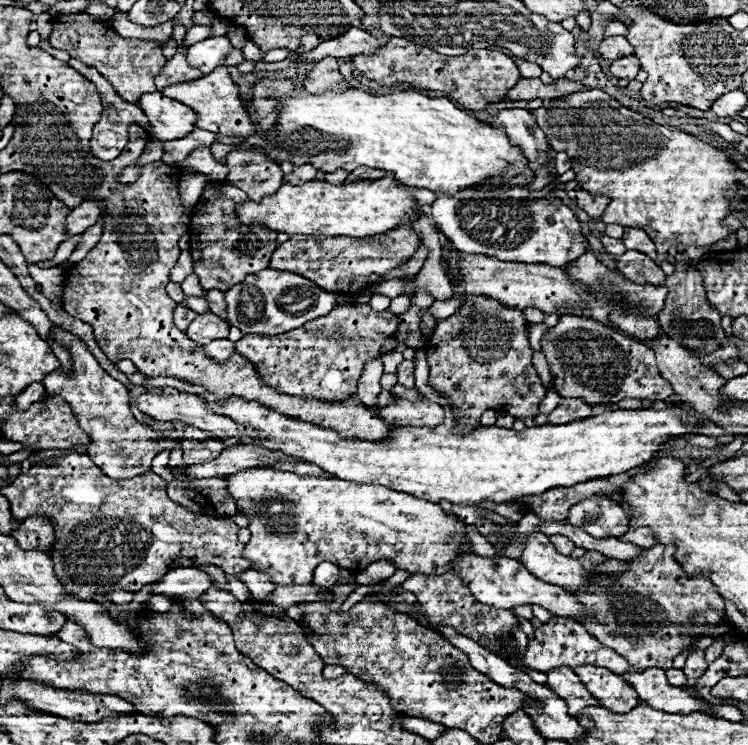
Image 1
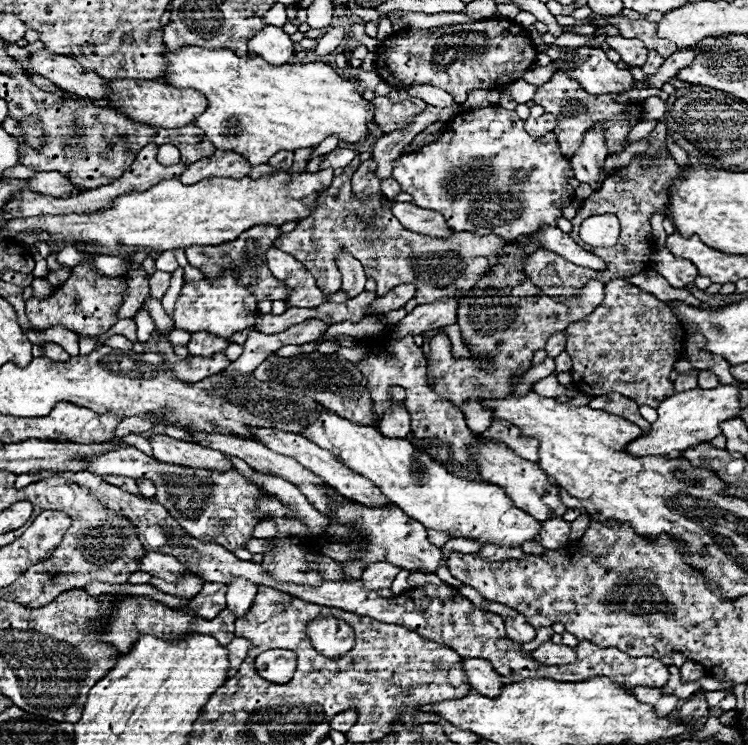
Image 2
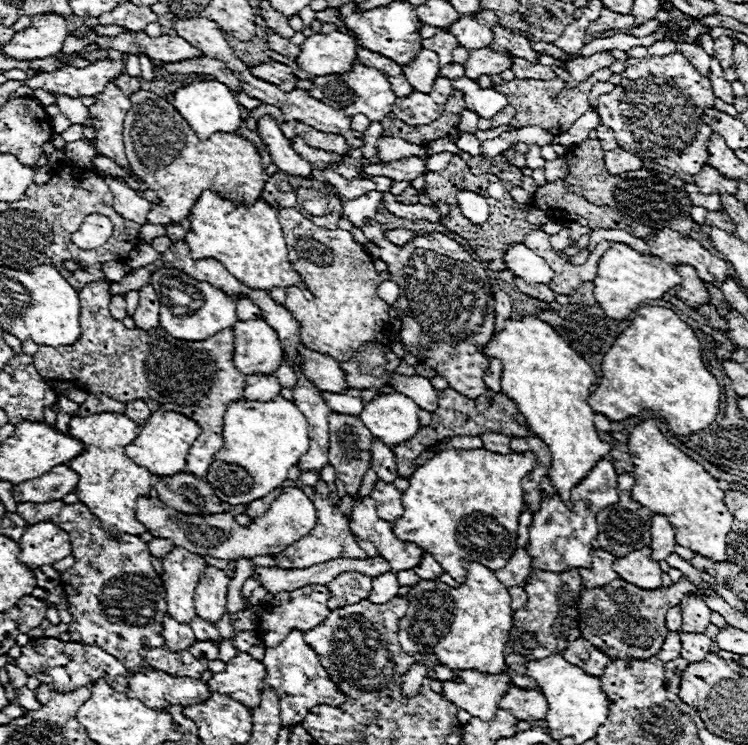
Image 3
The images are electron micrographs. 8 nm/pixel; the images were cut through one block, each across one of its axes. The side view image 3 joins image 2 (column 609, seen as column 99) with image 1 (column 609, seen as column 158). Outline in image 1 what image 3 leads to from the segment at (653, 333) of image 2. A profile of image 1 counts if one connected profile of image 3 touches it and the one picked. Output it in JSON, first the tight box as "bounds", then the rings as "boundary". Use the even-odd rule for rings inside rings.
{"bounds":[540,314,674,406],"boundary":[[[570,314],[560,316],[558,324],[542,336],[540,344],[550,364],[554,390],[560,396],[580,396],[586,404],[598,406],[616,404],[626,398],[666,400],[674,394],[670,382],[660,376],[650,348],[600,322]]]}

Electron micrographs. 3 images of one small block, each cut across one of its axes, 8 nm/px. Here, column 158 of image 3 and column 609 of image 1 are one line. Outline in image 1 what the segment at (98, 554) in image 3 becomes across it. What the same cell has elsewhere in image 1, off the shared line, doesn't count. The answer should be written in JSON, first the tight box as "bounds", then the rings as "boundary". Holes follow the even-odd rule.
{"bounds":[574,544,726,672],"boundary":[[[656,544],[644,550],[644,554],[628,566],[630,572],[622,576],[602,574],[586,592],[574,594],[588,610],[594,612],[594,618],[584,620],[582,624],[602,644],[620,652],[620,656],[624,656],[638,672],[644,668],[668,670],[672,668],[674,656],[692,642],[690,616],[702,612],[708,622],[704,636],[710,634],[718,620],[726,616],[724,598],[716,592],[708,576],[686,574],[676,560],[674,544]]]}

